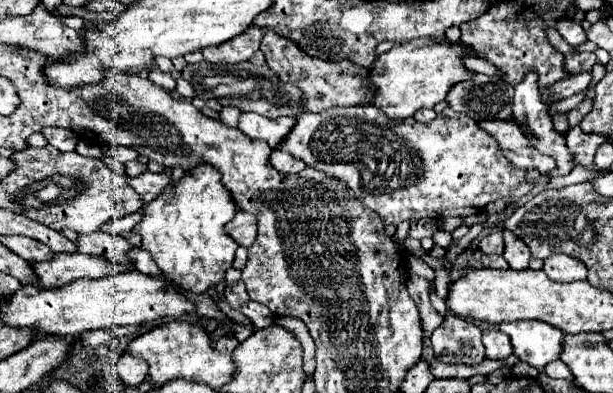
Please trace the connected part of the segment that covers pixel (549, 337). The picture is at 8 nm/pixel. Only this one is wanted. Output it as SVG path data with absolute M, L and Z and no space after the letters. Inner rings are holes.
M503 322L499 324L499 330L511 338L515 356L537 370L543 370L549 362L559 360L563 334L545 322Z

